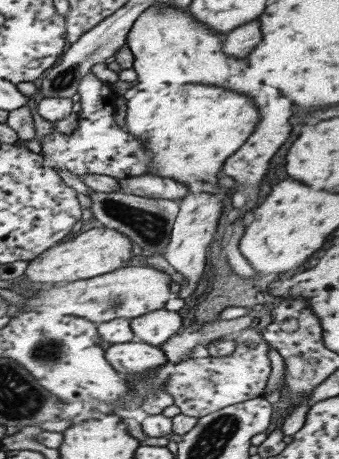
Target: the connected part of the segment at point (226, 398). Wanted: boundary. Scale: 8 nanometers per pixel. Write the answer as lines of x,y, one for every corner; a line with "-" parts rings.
250,327
233,338
235,349
229,356
187,357
175,365
175,373
165,381
165,391
174,397
174,404
180,407
181,414
200,418
235,403
264,396
272,372
268,343
260,332

